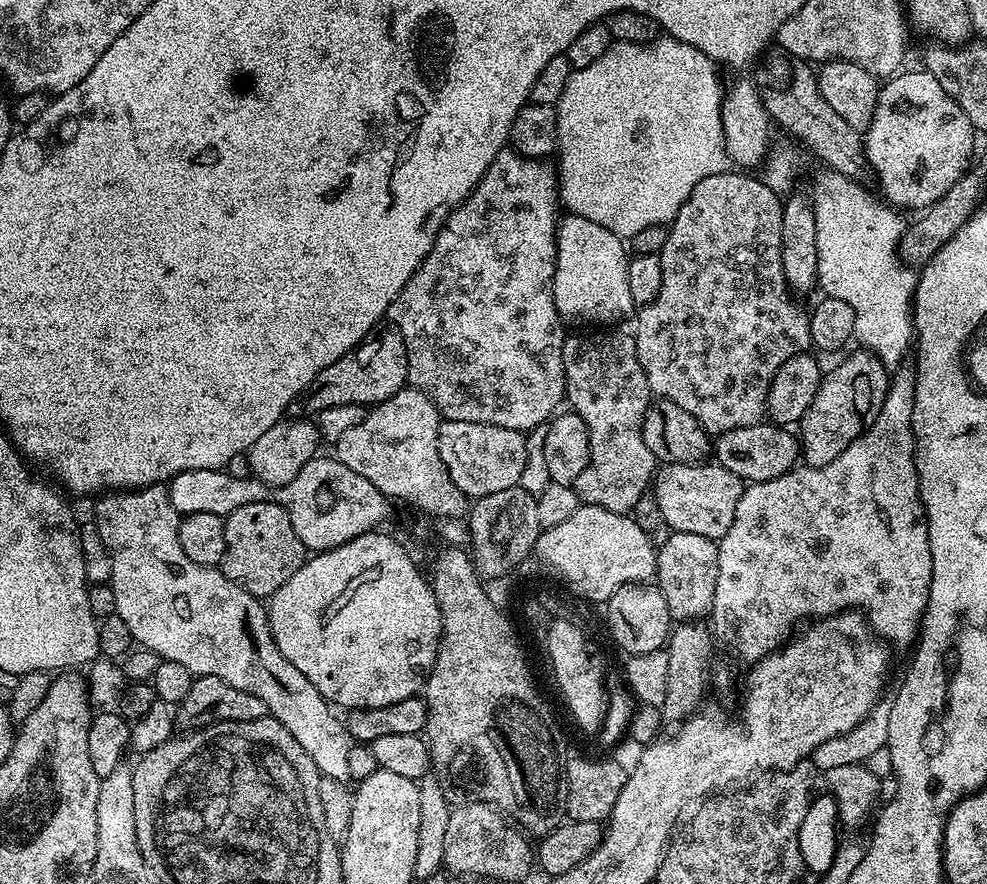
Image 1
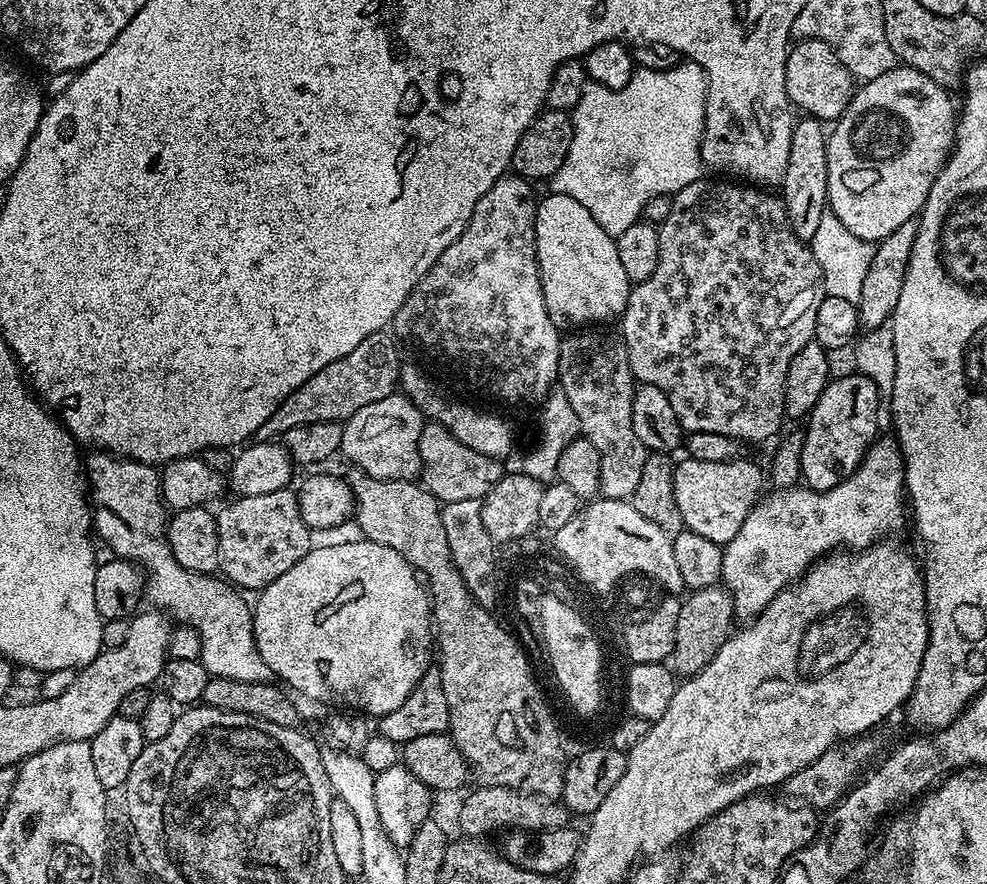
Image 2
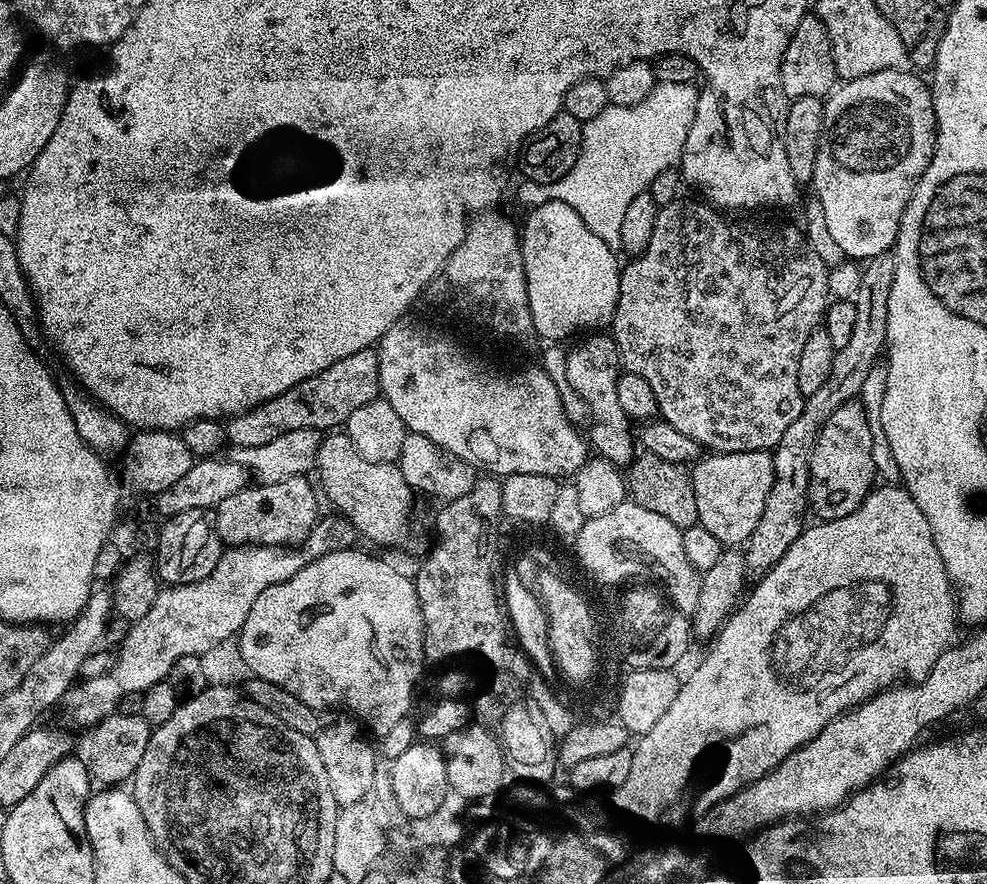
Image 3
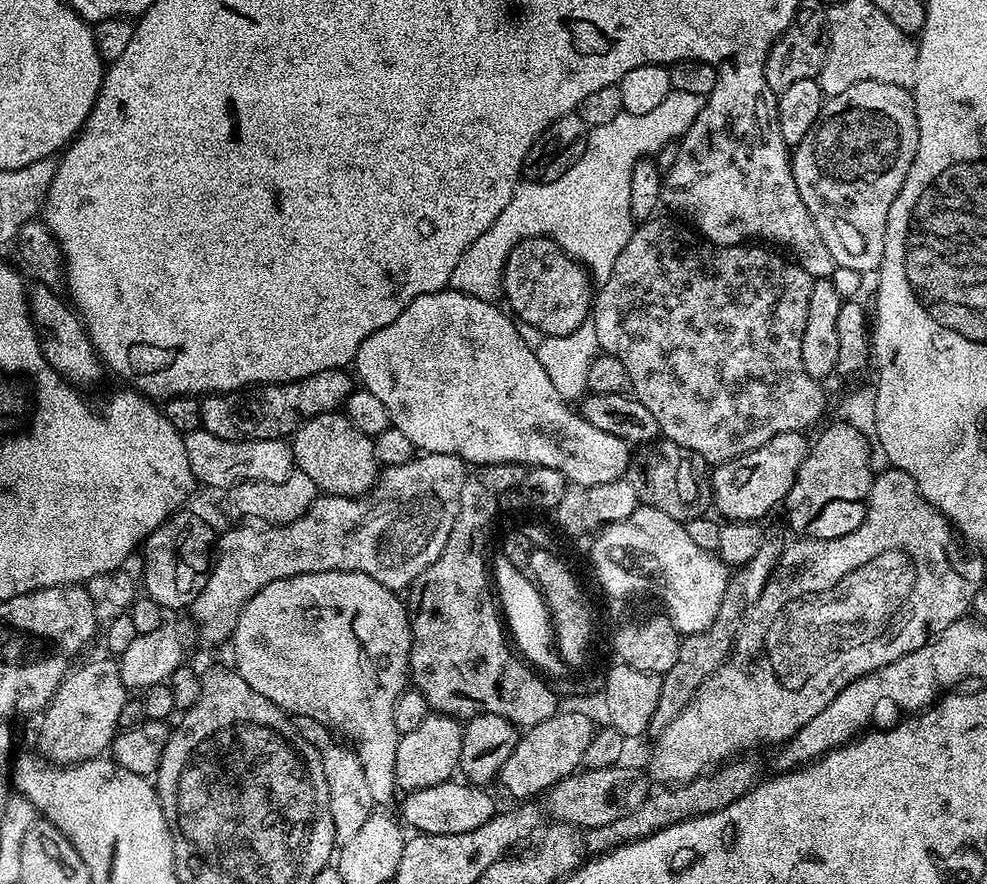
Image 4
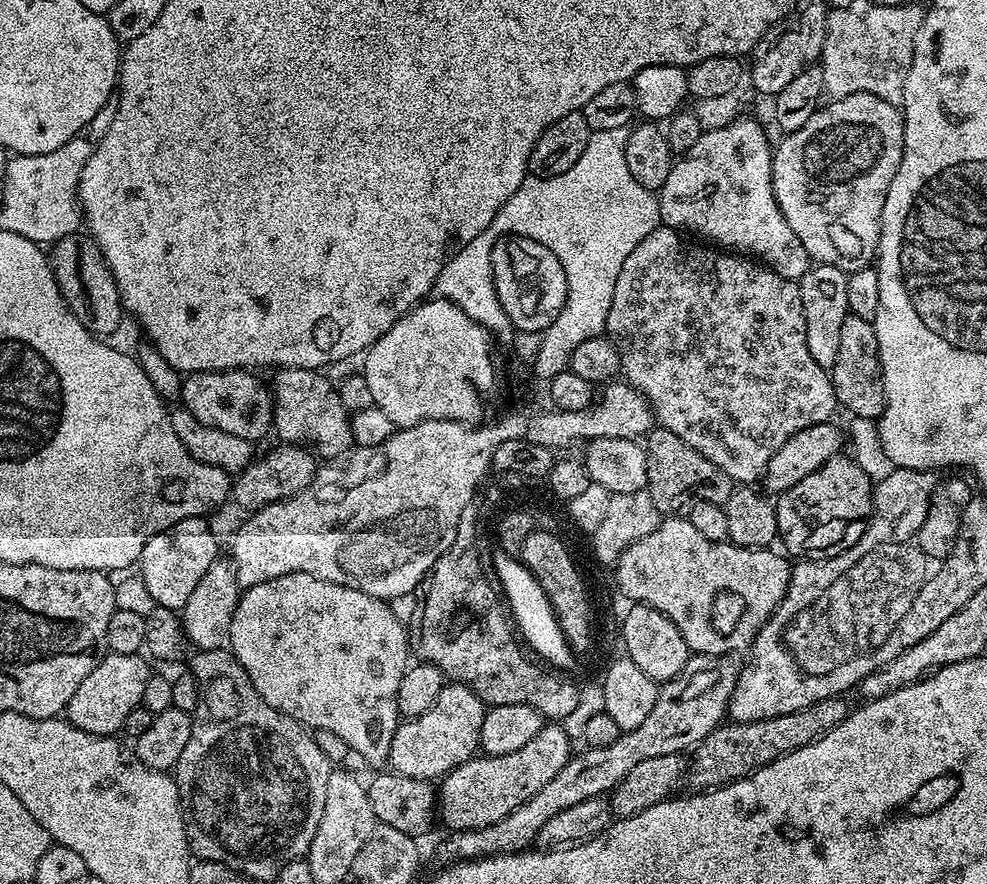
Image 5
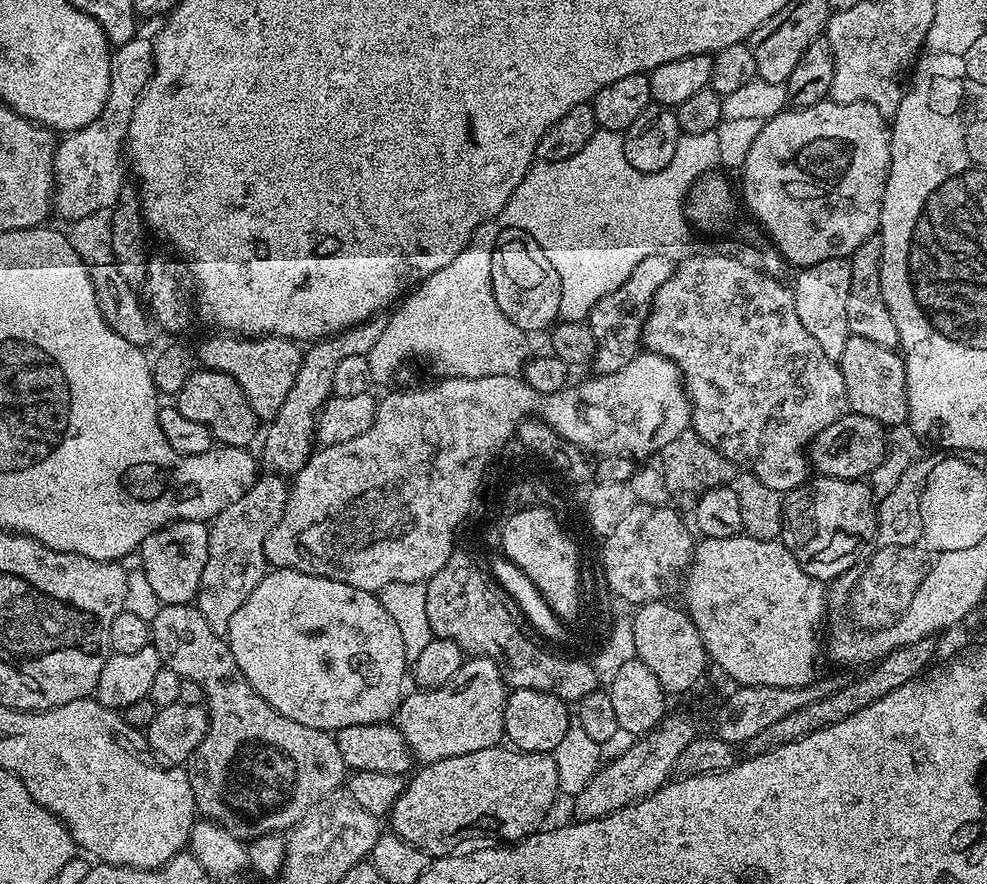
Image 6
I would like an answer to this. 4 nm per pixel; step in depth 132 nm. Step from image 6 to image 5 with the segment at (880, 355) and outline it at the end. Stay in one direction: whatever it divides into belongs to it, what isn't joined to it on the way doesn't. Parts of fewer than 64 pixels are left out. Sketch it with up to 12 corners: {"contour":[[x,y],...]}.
{"contour":[[849,314],[830,375],[836,403],[867,420],[884,409],[873,321]]}

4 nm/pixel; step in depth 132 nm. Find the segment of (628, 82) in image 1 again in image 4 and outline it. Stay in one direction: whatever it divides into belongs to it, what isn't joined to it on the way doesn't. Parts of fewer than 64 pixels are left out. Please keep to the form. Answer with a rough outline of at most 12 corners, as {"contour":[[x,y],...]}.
{"contour":[[705,97],[591,129],[554,182],[516,185],[451,287],[499,301],[512,247],[546,236],[610,278],[630,242],[630,174],[682,138]]}

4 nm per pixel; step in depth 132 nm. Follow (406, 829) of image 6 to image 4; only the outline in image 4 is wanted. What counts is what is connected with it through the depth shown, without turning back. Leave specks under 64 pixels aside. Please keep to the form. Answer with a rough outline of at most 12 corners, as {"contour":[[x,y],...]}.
{"contour":[[557,711],[517,739],[498,784],[516,802],[581,767],[590,717]]}

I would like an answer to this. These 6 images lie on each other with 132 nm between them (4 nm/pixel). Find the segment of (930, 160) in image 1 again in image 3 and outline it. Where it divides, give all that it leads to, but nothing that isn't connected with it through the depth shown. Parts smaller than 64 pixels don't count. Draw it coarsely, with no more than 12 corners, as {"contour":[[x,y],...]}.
{"contour":[[912,70],[824,100],[810,185],[845,257],[895,245],[936,148]]}

